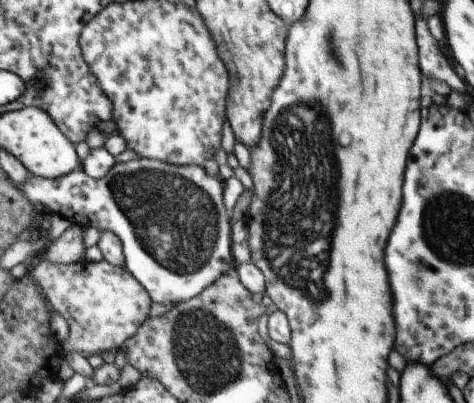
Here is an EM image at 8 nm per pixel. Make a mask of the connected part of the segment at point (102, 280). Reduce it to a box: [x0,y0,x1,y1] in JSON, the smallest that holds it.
[29,255,152,355]

